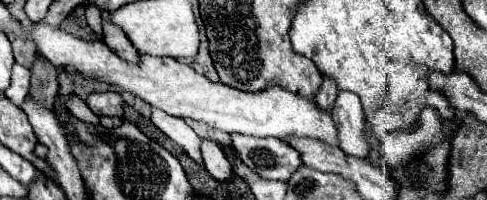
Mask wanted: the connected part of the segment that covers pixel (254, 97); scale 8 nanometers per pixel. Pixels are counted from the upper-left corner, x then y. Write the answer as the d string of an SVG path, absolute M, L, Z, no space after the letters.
M32 23L30 39L38 45L42 55L48 61L52 61L54 67L72 67L84 75L92 75L106 83L116 83L132 95L142 97L152 107L158 107L174 117L196 119L226 133L244 133L254 137L278 139L298 135L314 137L328 145L338 145L338 133L330 113L320 111L312 99L302 99L286 89L270 87L262 93L244 93L224 83L212 83L204 75L196 73L190 65L170 57L142 55L142 61L138 65L132 65L117 57L104 42L82 41L62 31L60 27L50 27L44 23Z

